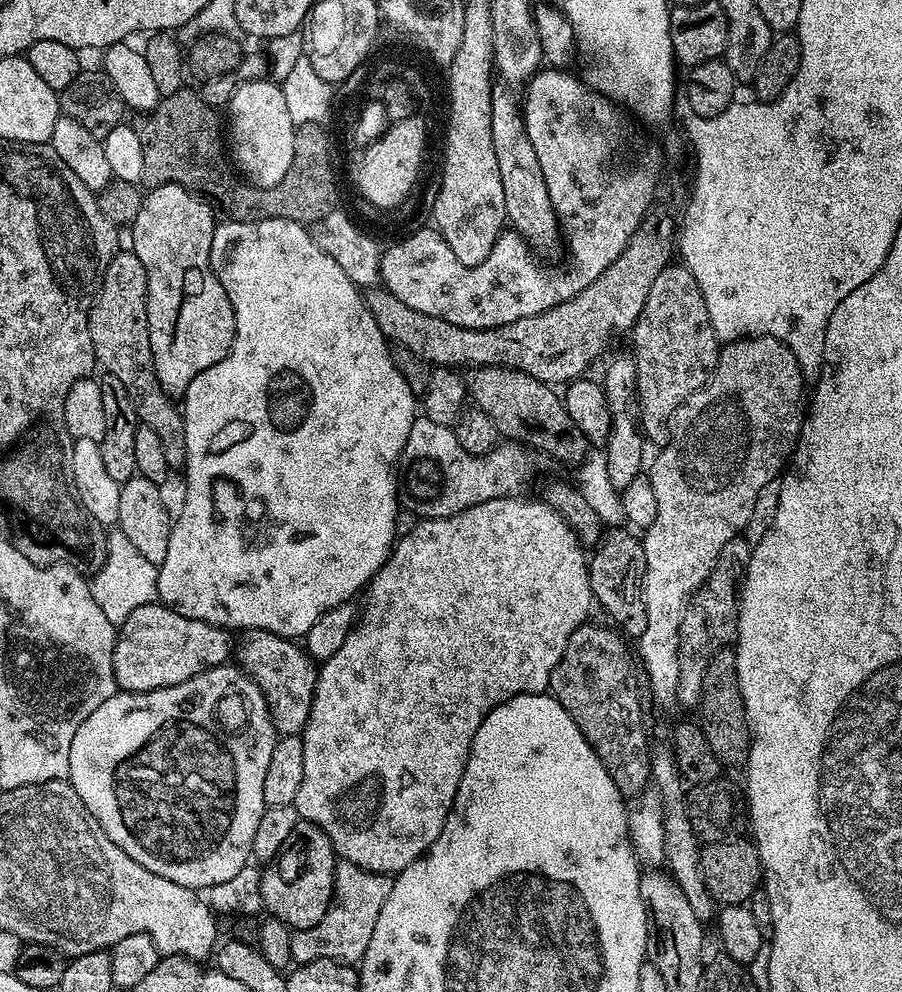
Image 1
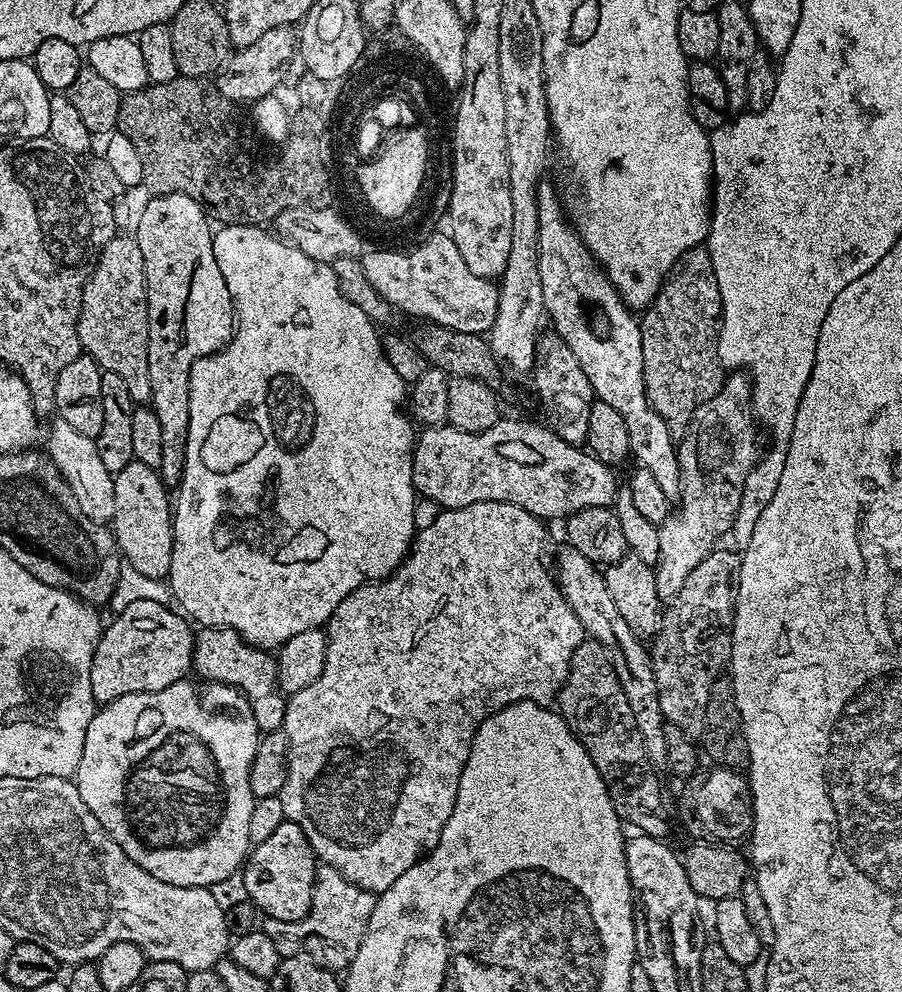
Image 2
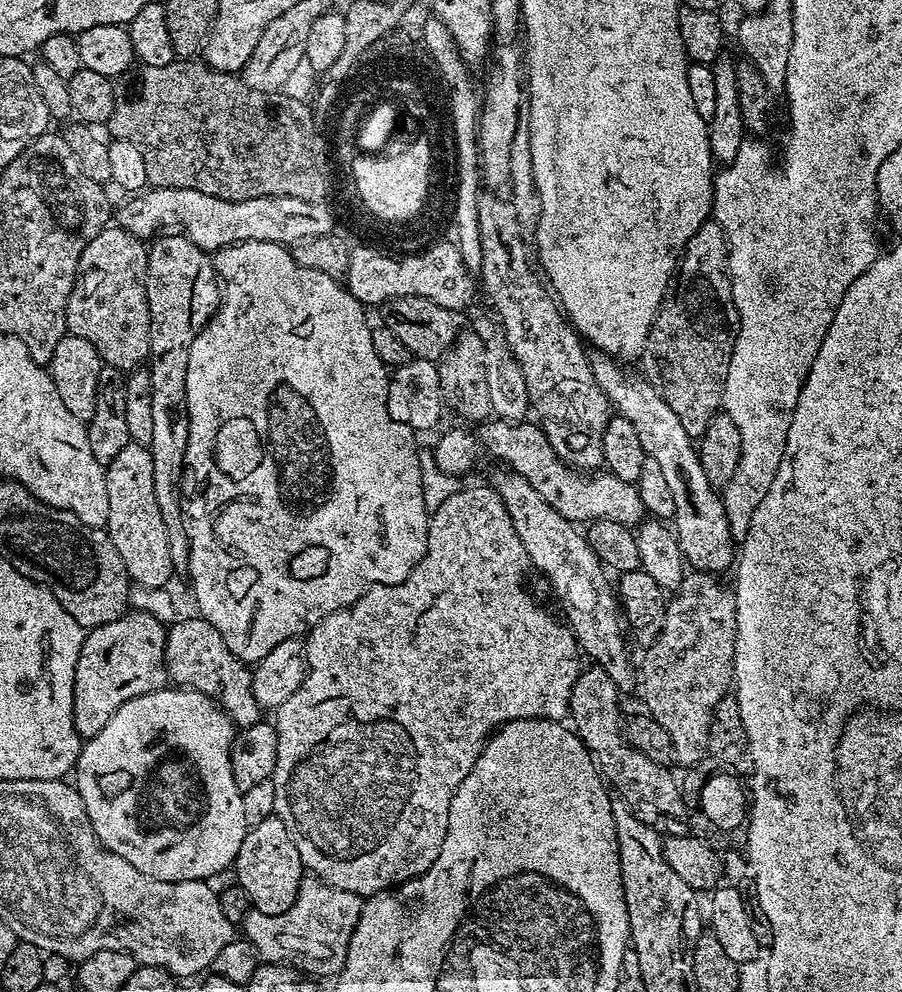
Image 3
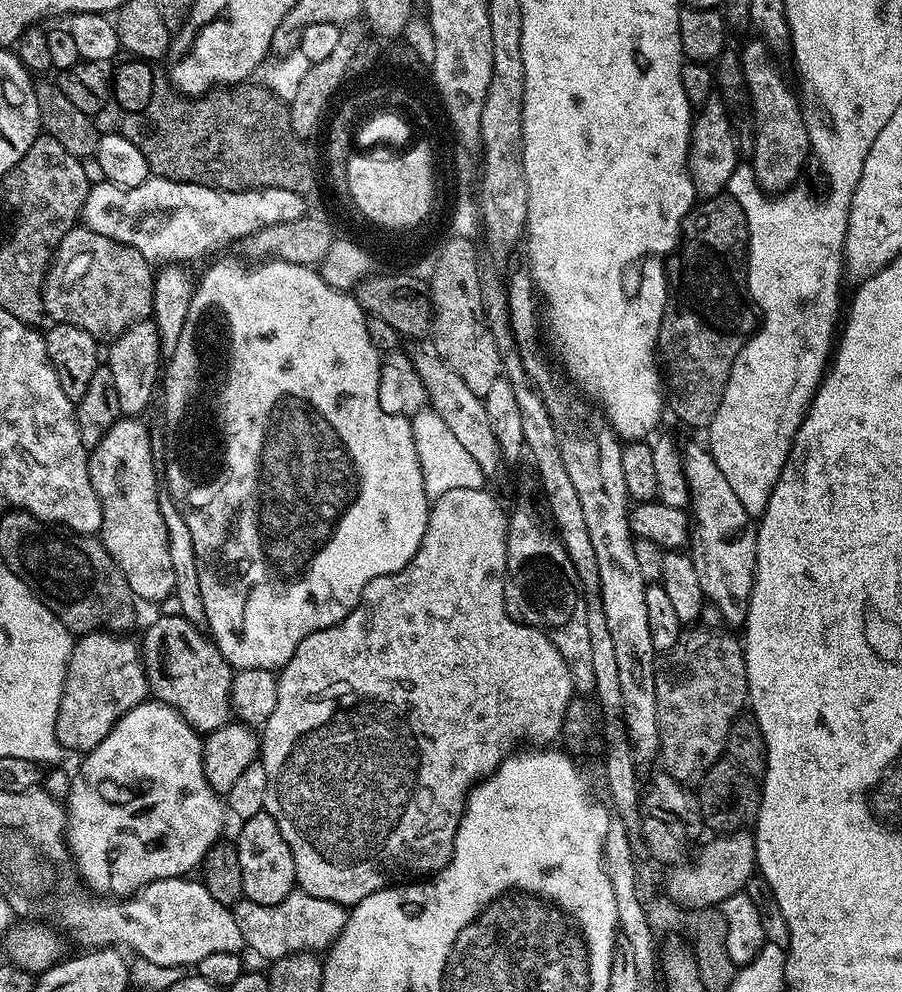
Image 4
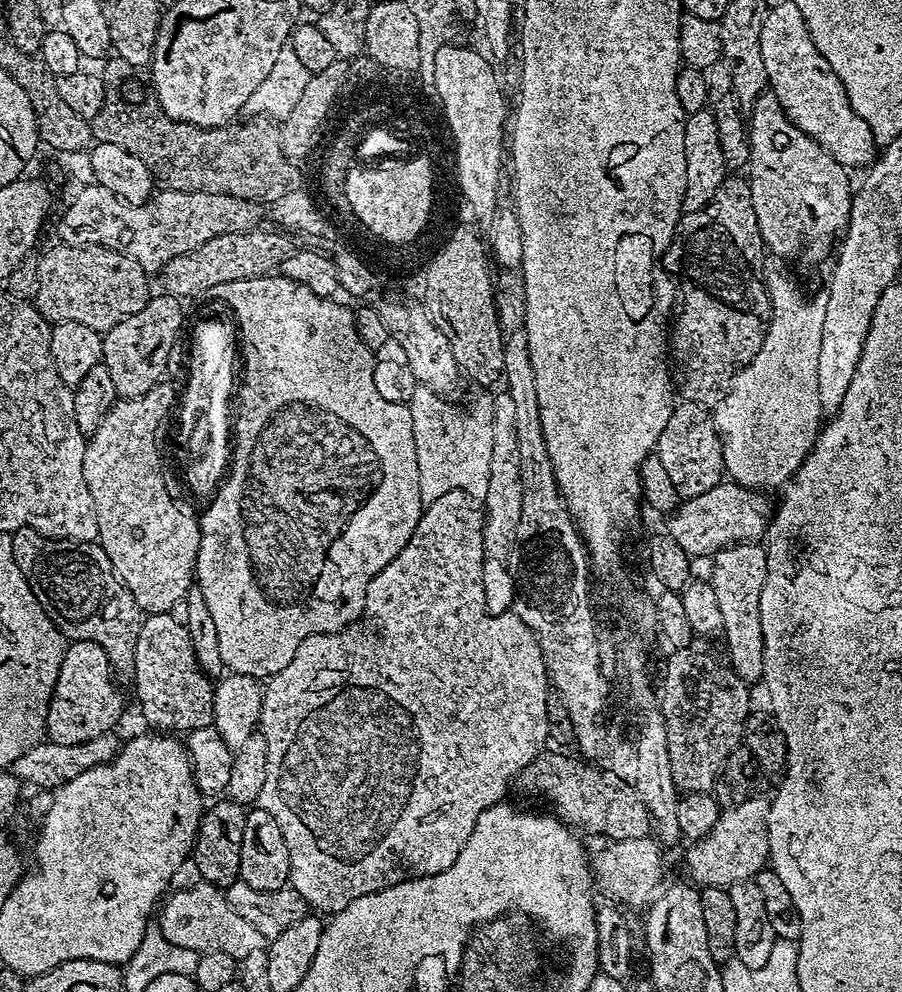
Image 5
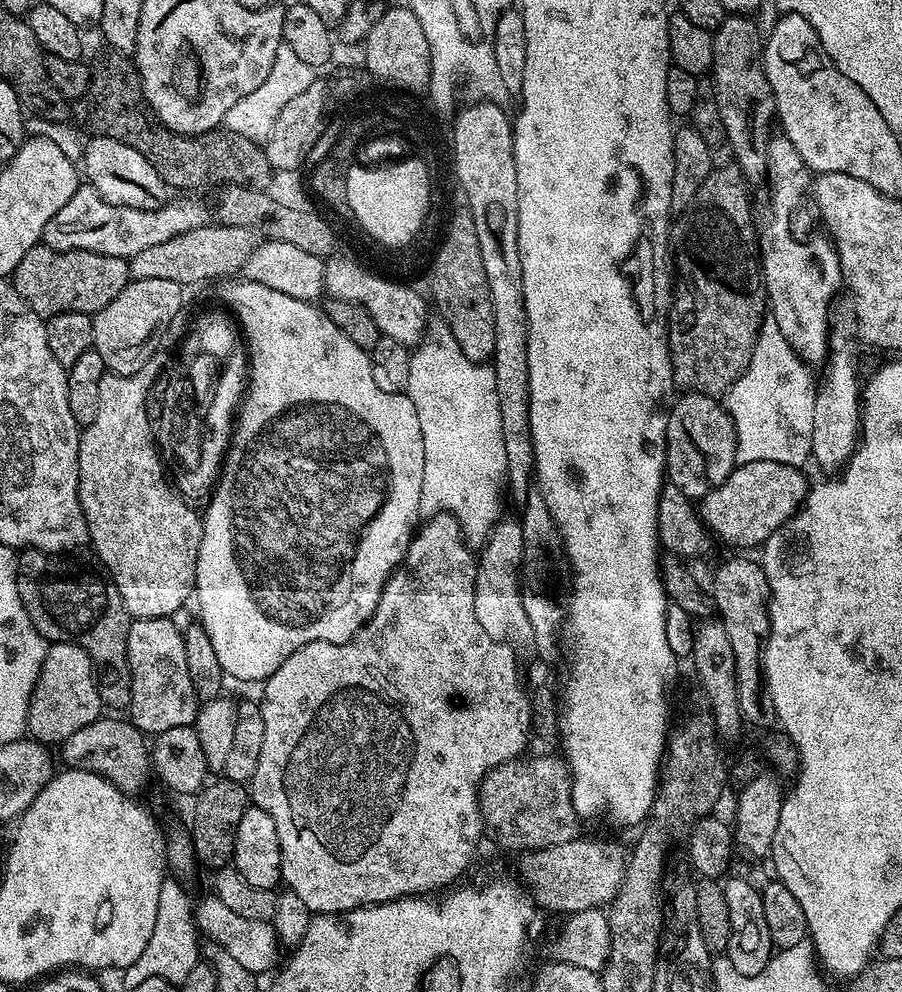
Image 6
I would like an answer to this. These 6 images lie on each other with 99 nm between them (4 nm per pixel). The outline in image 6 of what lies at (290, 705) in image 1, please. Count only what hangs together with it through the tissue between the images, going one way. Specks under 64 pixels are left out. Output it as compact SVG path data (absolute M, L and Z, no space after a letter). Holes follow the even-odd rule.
M159 616L133 619L128 626L128 661L132 675L130 719L145 734L159 734L174 730L174 726L196 723L198 697L194 682L190 682L190 669L186 667L184 633L172 623L171 619Z

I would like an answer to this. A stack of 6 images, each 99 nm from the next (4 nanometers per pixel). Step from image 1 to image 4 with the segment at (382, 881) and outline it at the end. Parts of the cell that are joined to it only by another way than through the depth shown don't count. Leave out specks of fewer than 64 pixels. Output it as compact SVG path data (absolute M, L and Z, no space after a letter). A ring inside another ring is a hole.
M294 890L274 906L264 906L247 898L241 898L234 905L238 930L242 930L245 945L253 948L265 962L280 960L292 952L319 949L319 944L331 946L342 934L348 921L345 905L314 898Z

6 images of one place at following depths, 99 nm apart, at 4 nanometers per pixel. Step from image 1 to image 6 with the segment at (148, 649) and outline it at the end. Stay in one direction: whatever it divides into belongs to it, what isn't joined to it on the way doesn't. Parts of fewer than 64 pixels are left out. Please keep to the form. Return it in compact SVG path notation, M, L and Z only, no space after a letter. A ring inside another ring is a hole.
M52 644L42 662L42 670L30 698L27 735L40 744L60 746L66 738L70 738L70 734L99 720L101 715L96 669L92 667L92 660L86 650L73 644Z

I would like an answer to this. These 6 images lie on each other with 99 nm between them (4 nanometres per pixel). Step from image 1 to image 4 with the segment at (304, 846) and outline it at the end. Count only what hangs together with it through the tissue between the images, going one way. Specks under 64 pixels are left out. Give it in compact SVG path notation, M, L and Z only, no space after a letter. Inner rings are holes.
M262 811L243 821L239 827L240 837L235 838L234 845L241 866L243 895L264 906L282 902L286 894L294 891L297 883L294 858L290 854L290 846L286 846L286 838L282 838L282 830L278 830L278 822Z

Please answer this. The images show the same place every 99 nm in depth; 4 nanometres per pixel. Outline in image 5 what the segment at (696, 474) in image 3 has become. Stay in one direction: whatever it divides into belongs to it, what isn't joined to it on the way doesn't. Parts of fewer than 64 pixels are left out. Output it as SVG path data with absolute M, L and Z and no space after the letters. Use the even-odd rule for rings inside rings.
M759 543L740 544L717 552L712 564L710 583L718 610L722 614L722 641L728 647L728 660L740 680L764 679L764 639L762 638L762 614L760 599L766 582L767 551Z

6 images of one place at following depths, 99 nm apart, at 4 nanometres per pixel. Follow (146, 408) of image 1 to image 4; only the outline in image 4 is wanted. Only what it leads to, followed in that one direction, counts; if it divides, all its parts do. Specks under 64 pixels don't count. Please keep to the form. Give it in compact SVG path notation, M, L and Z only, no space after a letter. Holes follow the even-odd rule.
M77 226L56 249L54 263L44 279L44 311L58 324L78 326L86 334L96 337L100 342L111 342L121 336L133 324L139 324L152 316L152 285L154 268L136 248L102 234L94 234L90 229Z

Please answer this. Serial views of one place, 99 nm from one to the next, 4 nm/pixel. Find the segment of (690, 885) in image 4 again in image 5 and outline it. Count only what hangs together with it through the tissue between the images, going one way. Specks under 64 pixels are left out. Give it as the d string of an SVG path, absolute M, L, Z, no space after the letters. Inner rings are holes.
M753 794L731 805L718 818L708 836L695 841L688 852L687 879L705 888L729 889L734 884L751 881L769 863L768 819L772 809L769 797ZM649 835L640 839L613 840L605 845L605 848L590 860L595 891L599 895L601 892L608 902L629 904L632 908L642 907L641 909L650 905L661 891L660 879L664 876L664 860L660 857L662 850L657 841Z

